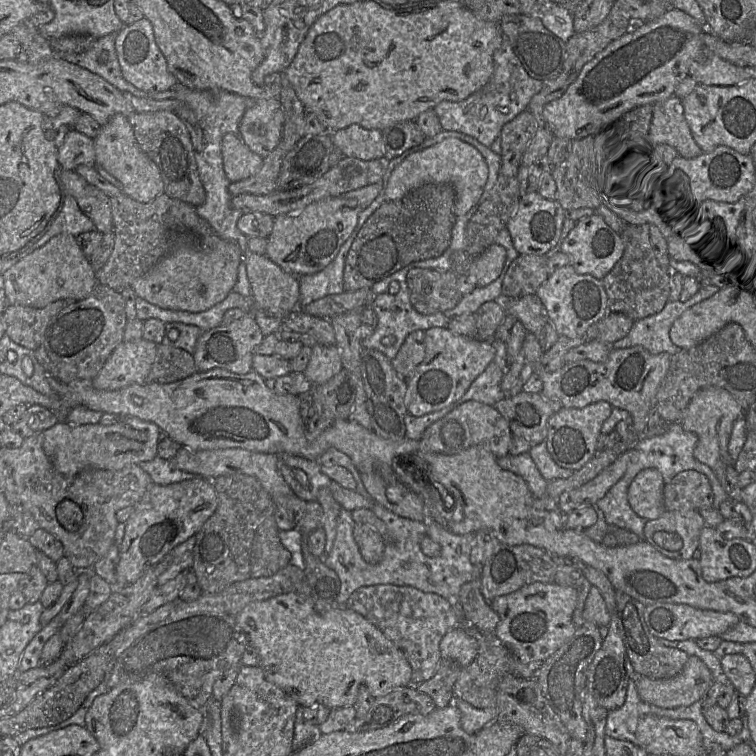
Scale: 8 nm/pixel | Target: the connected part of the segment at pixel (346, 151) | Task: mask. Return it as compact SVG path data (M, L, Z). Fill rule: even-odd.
M359 124L331 132L333 143L344 156L374 160L384 156L382 131L366 129Z

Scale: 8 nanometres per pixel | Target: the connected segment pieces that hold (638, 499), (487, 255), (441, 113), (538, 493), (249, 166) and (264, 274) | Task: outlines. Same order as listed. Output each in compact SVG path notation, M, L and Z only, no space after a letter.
M648 468L639 472L628 490L628 500L633 510L646 520L661 517L666 512L665 486L658 469Z
M494 243L472 259L468 274L477 286L487 286L499 277L506 261L506 254L503 246Z
M505 38L501 46L494 52L493 62L493 74L483 87L462 101L442 101L434 108L442 130L469 135L488 148L500 136L502 127L506 123L521 112L528 110L530 100L543 87L543 82L528 75Z
M529 452L516 456L508 453L506 456L498 458L497 462L502 469L521 476L535 498L546 496L548 481L542 477Z
M225 134L221 145L224 171L230 182L247 179L262 167L264 159L248 147L239 134Z
M249 249L245 251L244 261L257 309L280 318L302 309L297 276L283 270L267 255Z

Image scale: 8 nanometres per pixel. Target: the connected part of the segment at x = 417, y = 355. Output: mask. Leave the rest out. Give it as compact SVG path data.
M416 330L408 334L399 352L392 361L396 372L408 380L425 357L425 331Z

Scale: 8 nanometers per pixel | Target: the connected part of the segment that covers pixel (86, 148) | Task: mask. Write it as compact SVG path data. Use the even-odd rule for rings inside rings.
M70 129L63 144L57 148L58 162L62 169L72 170L79 165L96 166L96 154L92 138Z

